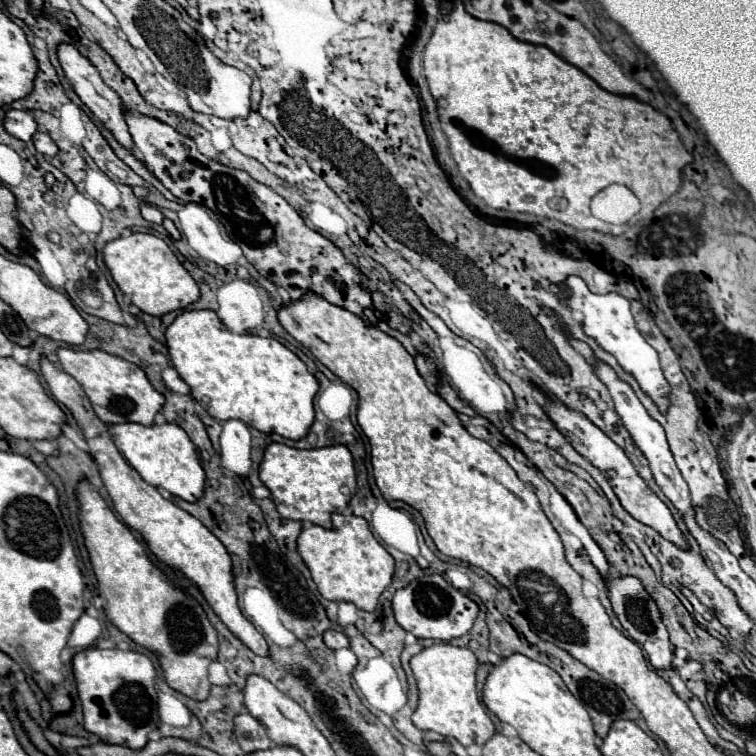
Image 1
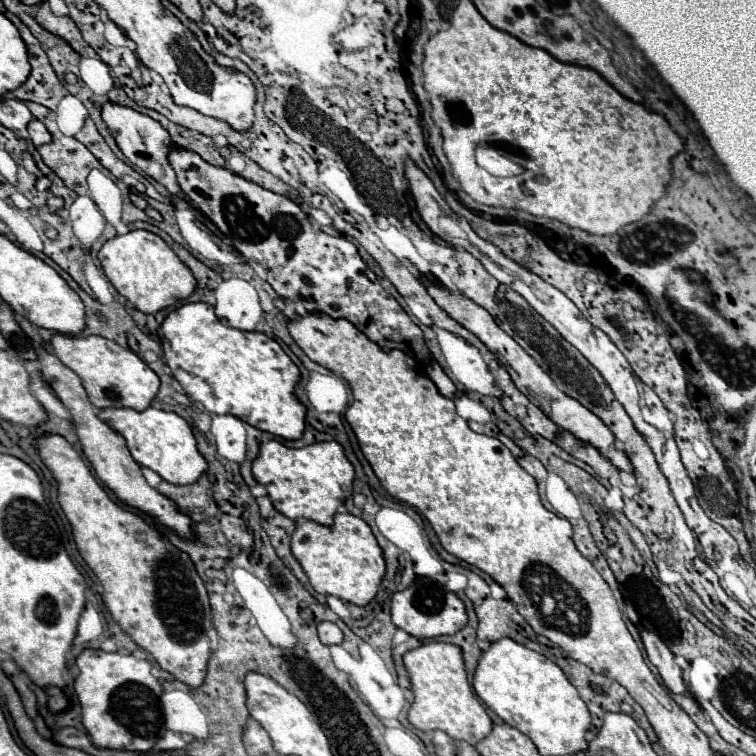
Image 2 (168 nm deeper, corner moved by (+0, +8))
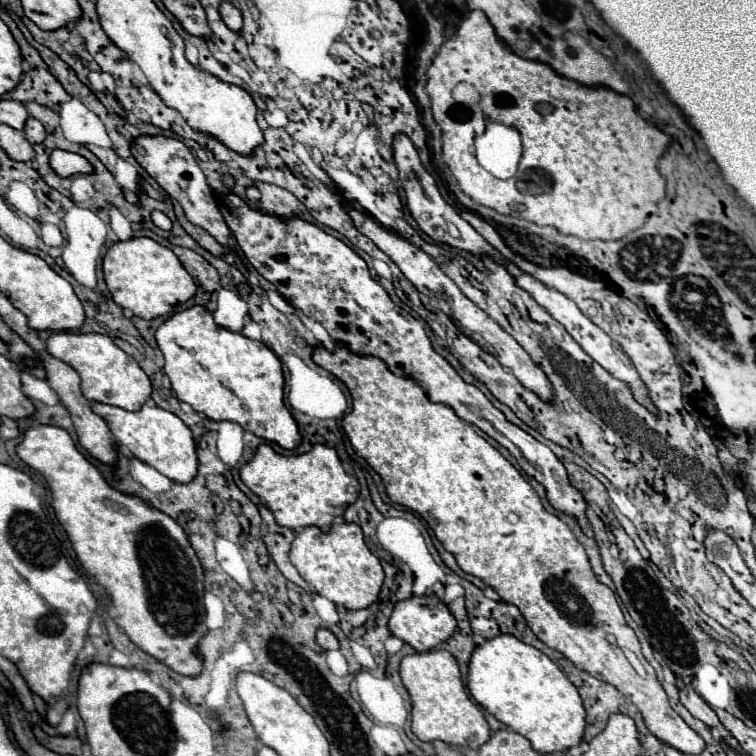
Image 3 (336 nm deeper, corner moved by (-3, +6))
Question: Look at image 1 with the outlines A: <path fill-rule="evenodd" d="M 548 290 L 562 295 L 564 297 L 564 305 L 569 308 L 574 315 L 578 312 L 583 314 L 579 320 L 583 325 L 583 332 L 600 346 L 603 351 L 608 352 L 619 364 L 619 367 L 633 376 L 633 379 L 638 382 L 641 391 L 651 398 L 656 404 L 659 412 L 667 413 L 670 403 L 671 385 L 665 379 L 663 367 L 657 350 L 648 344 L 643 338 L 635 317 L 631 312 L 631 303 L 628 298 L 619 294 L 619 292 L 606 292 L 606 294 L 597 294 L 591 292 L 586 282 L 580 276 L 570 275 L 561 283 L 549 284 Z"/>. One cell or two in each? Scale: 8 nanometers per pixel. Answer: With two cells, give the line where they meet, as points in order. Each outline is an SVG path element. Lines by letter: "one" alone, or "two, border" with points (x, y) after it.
A: one

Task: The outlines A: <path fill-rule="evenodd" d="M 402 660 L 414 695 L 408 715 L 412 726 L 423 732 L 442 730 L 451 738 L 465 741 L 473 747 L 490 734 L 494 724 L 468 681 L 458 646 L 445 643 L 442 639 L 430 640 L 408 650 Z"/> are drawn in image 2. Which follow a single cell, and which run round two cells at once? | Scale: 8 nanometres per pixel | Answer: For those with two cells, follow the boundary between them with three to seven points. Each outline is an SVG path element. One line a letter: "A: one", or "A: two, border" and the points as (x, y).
A: one

